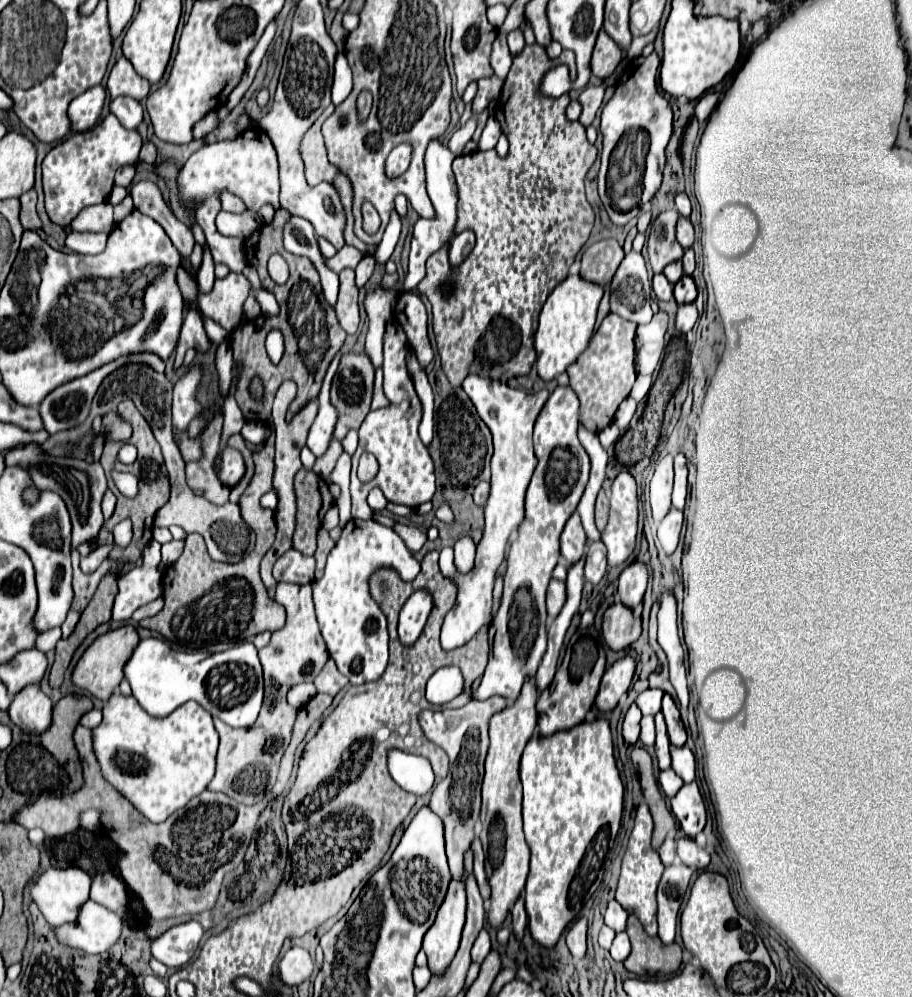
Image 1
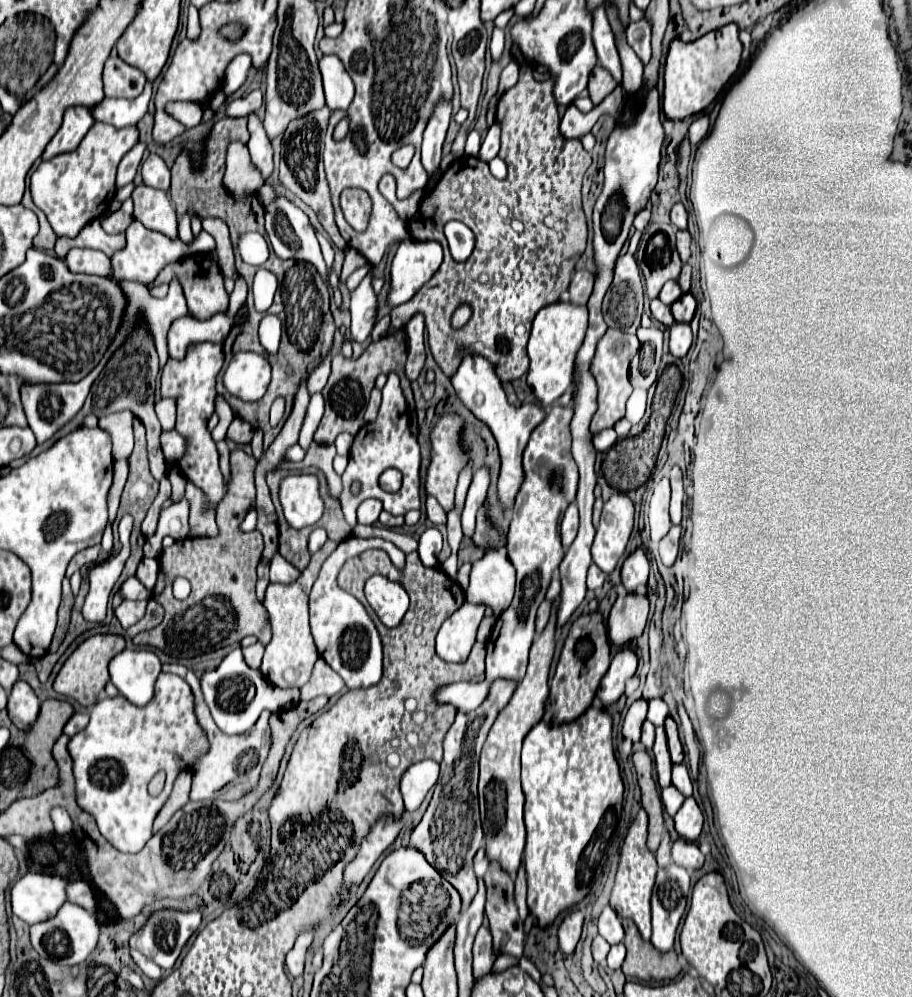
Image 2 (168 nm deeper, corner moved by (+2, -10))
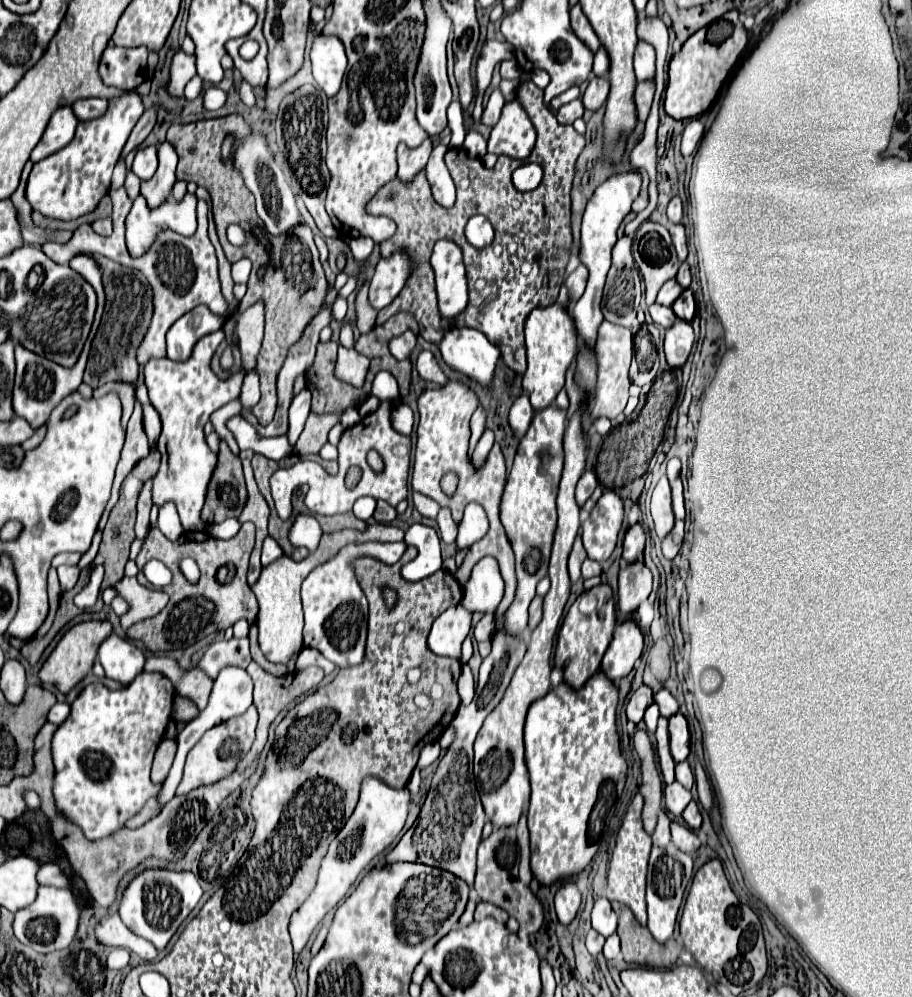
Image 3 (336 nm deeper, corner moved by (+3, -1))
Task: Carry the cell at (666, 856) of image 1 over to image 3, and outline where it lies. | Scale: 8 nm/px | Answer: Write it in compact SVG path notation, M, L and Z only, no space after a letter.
M660 811L660 815L658 815L658 825L652 835L652 843L654 843L654 847L666 847L670 843L670 819L664 811Z

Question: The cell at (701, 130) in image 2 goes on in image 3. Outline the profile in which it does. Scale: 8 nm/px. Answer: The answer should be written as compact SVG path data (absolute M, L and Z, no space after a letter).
M698 117L690 119L690 123L686 125L686 129L682 133L682 155L684 157L688 157L696 151L698 143L702 139L702 133L704 133L704 123Z

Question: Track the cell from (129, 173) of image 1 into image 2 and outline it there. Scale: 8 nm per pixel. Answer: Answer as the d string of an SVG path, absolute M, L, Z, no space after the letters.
M137 142L137 144L123 156L123 160L119 162L119 168L117 168L117 188L133 182L135 172L137 172L137 166L141 164L143 152L145 152L145 144L143 144L143 142Z

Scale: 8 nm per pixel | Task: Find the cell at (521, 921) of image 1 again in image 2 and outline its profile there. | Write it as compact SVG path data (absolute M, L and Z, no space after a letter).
M523 862L518 870L515 880L515 900L517 900L517 908L520 918L527 918L529 915L529 909L527 906L527 878L526 872L523 866Z

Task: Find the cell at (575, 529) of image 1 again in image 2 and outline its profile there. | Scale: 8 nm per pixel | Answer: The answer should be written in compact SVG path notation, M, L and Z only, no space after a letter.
M573 502L569 506L569 510L565 512L563 520L561 520L561 538L563 538L563 548L569 548L573 538L577 536L577 528L579 528L579 512L577 512L577 504Z

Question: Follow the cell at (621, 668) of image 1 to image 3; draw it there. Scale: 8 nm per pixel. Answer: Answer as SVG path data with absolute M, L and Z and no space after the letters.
M634 619L620 623L602 659L600 671L606 673L606 677L612 683L618 683L622 677L626 677L632 671L634 663L642 655L642 647L644 647L644 637Z

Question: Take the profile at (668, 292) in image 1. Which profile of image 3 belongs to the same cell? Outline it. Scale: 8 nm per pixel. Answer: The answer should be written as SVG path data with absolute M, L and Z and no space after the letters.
M654 303L650 307L650 315L652 315L654 323L658 323L662 327L670 327L674 323L674 319L676 319L676 315L674 315L674 311L670 307L664 307L664 305L658 305L658 303Z

